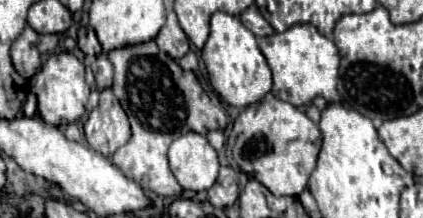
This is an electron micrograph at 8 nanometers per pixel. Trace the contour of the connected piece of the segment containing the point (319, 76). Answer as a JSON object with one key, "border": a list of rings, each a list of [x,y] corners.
{"border":[[[301,23],[289,27],[285,33],[273,33],[259,39],[259,47],[273,71],[273,95],[295,107],[309,105],[315,97],[325,97],[327,101],[337,101],[337,73],[339,73],[339,51],[337,45],[321,35],[313,25]]]}

